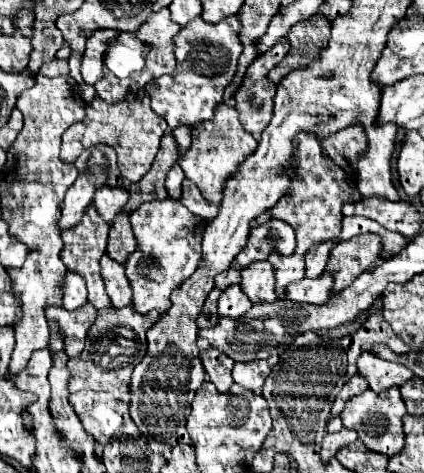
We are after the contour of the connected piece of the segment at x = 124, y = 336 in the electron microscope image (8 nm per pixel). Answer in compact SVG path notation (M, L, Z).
M129 307L123 309L101 309L95 323L87 331L85 339L85 349L79 357L69 359L69 369L71 369L71 381L69 381L69 391L81 391L81 389L93 389L93 391L109 391L115 399L119 401L129 401L129 383L131 383L131 373L135 365L143 359L147 353L147 341L145 333L157 323L159 315L157 313L135 313Z

